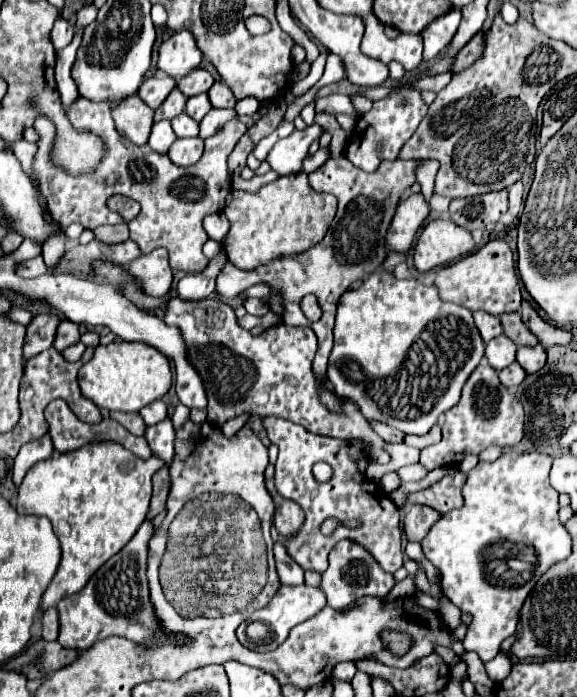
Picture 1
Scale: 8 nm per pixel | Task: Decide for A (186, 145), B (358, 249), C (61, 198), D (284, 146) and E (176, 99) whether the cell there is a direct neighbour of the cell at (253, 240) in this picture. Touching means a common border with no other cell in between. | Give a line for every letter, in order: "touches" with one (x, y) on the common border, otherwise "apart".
A: apart
B: touches (307, 248)
C: touches (226, 200)
D: touches (291, 174)
E: apart

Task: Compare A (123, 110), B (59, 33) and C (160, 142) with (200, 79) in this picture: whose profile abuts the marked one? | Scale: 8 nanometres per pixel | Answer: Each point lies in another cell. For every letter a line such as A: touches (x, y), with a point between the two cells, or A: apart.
A: apart
B: apart
C: apart

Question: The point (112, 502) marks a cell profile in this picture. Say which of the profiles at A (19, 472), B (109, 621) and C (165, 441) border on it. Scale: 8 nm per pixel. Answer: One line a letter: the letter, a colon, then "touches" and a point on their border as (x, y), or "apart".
A: touches (34, 464)
B: touches (101, 566)
C: touches (159, 459)

